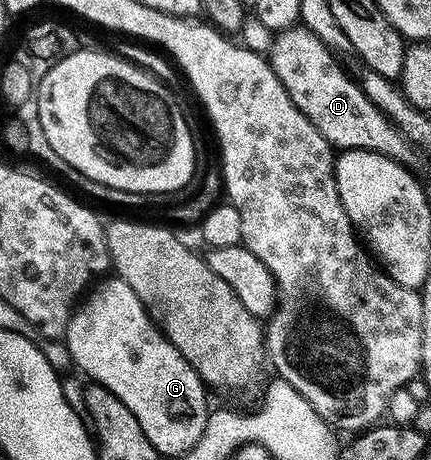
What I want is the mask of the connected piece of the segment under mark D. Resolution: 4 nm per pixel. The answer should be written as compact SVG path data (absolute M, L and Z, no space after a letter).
M294 24L286 30L276 33L269 51L269 61L277 80L281 80L281 84L289 92L293 104L297 104L297 108L306 116L309 124L313 124L313 128L317 128L317 132L321 132L321 136L325 136L325 140L331 147L339 152L368 150L386 158L395 158L398 150L405 146L402 132L366 98L360 83L354 77L351 79L335 63L334 56L336 55L332 49L324 45L317 35L307 30L302 24Z

